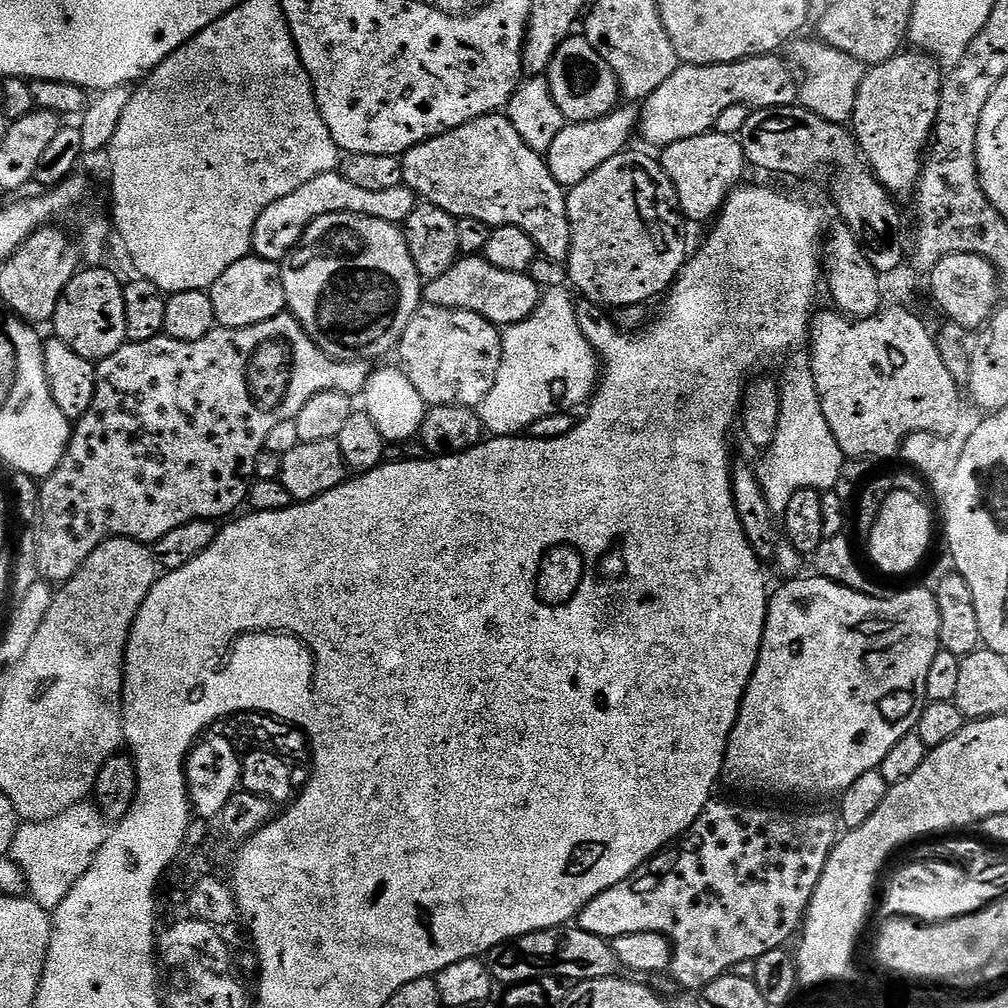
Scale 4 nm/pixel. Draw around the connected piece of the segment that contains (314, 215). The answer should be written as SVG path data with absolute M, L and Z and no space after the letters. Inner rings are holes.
M339 170L318 174L318 178L310 178L310 182L286 194L286 198L270 202L270 206L258 214L258 222L254 222L252 231L252 252L264 260L283 262L290 250L294 250L304 231L326 214L366 214L366 218L382 218L382 222L400 226L410 218L417 203L416 193L405 183L394 186L394 190L365 190L354 186L354 182L349 182Z

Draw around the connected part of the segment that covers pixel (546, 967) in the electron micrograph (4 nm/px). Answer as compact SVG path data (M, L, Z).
M572 922L560 924L557 928L522 934L515 936L512 940L502 942L487 952L486 963L493 981L500 986L525 984L526 981L533 979L534 974L540 974L536 972L545 972L548 976L561 976L564 980L579 982L582 980L601 980L607 976L616 976L621 971L620 959L614 954L611 943L603 940L598 934L586 934L586 930L582 930Z

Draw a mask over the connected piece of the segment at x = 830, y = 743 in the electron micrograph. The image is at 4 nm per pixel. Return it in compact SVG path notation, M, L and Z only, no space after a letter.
M808 574L805 580L800 579L789 579L777 592L775 589L771 593L758 662L754 666L754 674L750 678L748 688L744 691L740 713L728 739L722 776L734 787L745 788L748 792L768 791L777 792L780 796L797 796L800 800L824 800L827 796L839 797L840 793L847 790L856 779L862 778L862 774L879 769L882 758L890 754L894 742L898 742L898 738L915 729L928 700L926 674L930 674L930 662L934 662L934 658L942 650L940 619L936 593L931 587L908 588L905 592L896 592L893 596L891 593L885 595L883 600L879 600L815 574Z

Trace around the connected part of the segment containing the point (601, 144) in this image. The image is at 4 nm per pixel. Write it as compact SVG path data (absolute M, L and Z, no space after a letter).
M618 106L610 114L590 122L565 123L558 138L550 142L550 150L546 153L550 174L554 174L554 178L565 190L571 190L574 186L581 184L587 176L594 174L594 170L602 166L602 162L625 151L629 147L628 139L632 135L635 137L637 132L638 112L632 106Z

